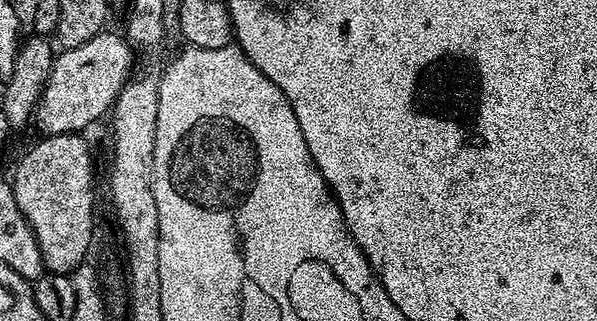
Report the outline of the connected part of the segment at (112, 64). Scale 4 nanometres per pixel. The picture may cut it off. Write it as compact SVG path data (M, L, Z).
M112 30L97 33L81 46L64 48L51 62L49 78L35 108L33 128L43 136L86 133L90 124L110 113L117 94L133 75L136 53L122 35Z

